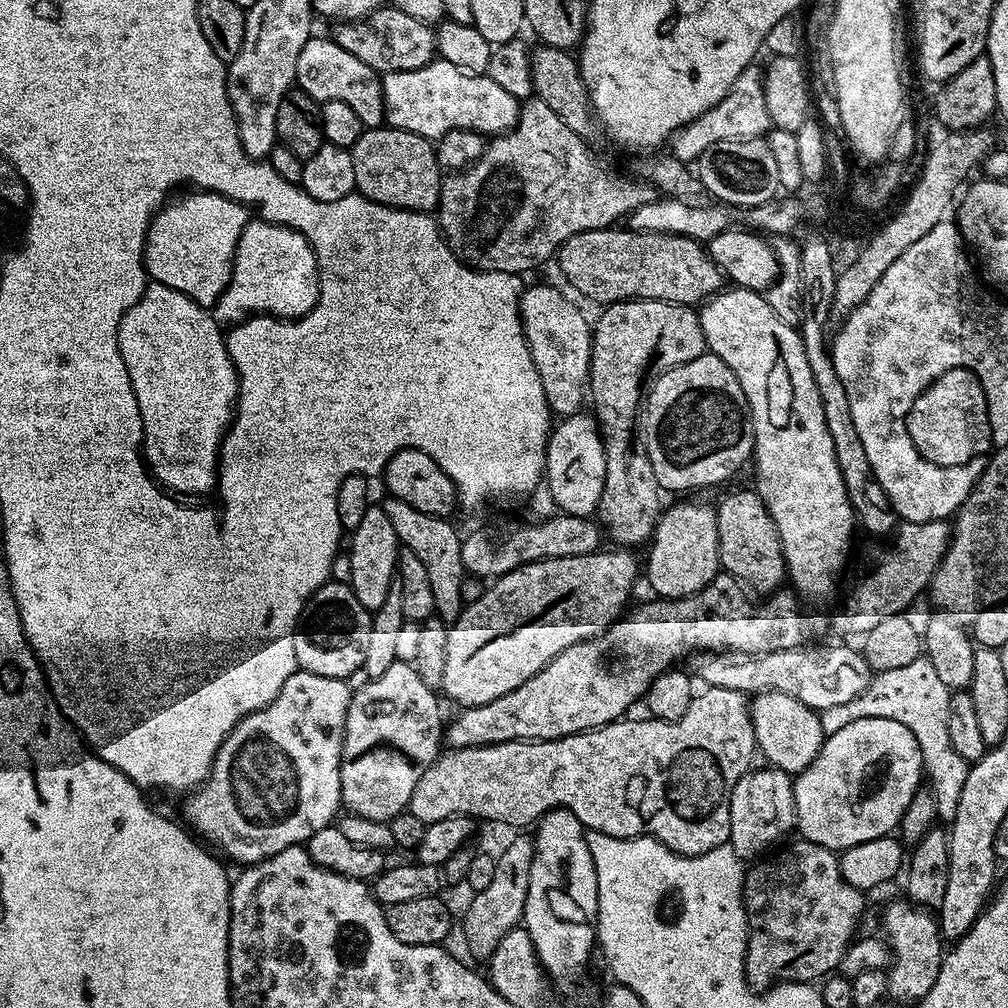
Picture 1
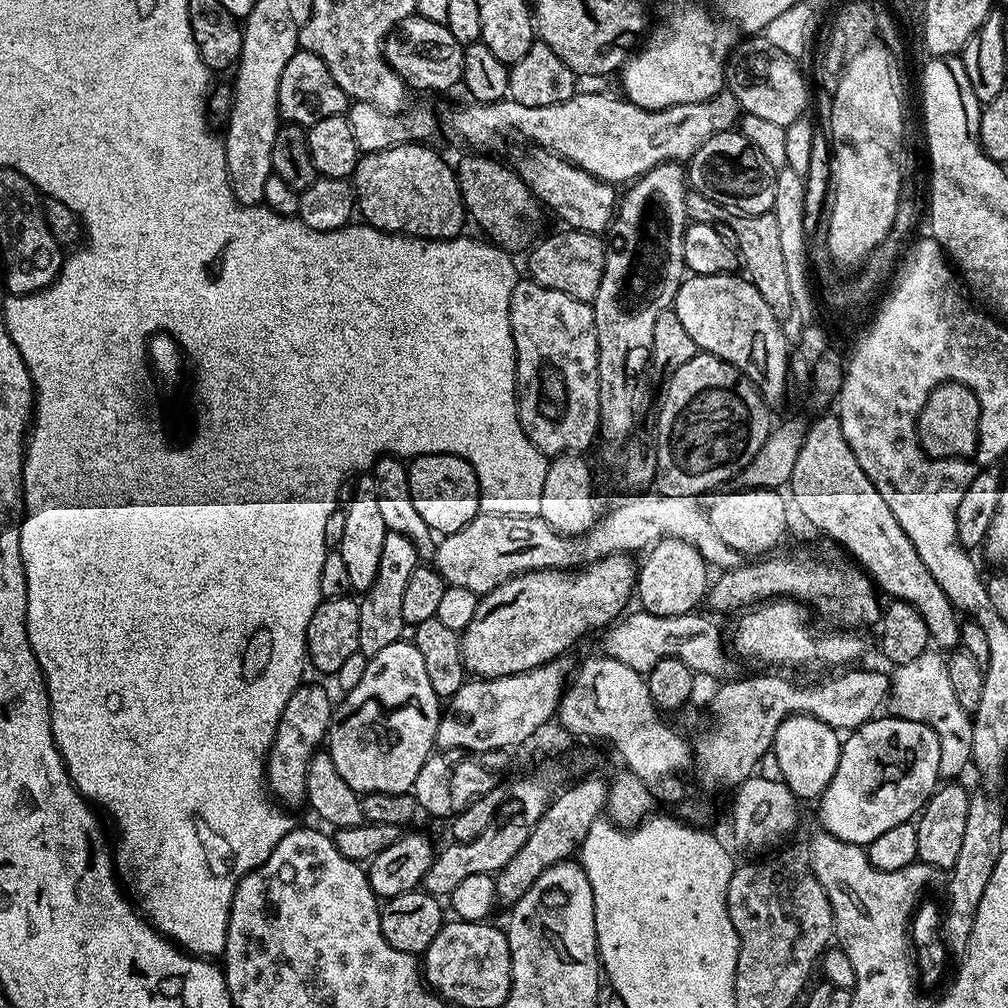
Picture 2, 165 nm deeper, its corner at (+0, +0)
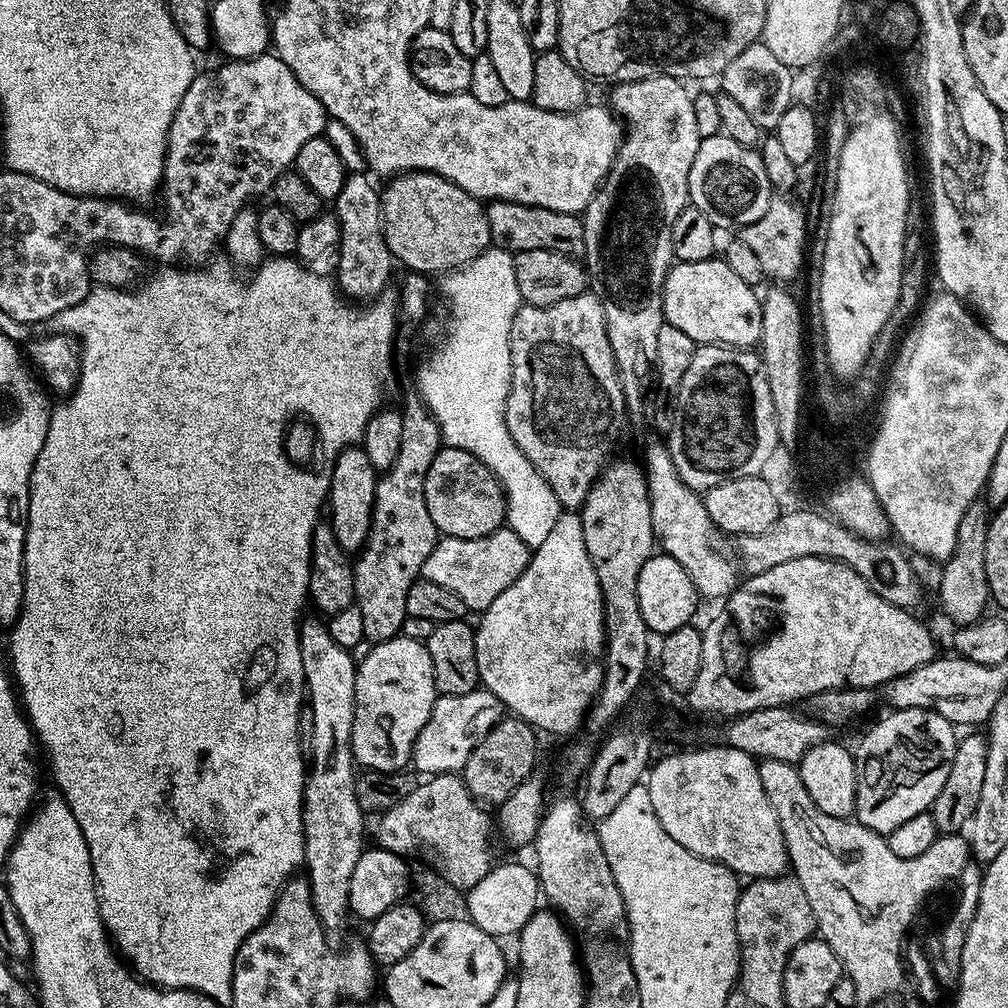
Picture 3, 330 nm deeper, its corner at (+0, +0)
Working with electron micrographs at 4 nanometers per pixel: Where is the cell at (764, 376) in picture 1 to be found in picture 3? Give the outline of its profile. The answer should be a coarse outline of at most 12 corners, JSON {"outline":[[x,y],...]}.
{"outline":[[723,258],[676,262],[664,319],[697,345],[755,349],[761,297]]}

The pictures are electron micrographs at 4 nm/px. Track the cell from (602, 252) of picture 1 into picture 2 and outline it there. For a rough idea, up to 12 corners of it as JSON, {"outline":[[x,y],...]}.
{"outline":[[577,228],[545,235],[527,253],[527,275],[591,302],[605,241]]}

